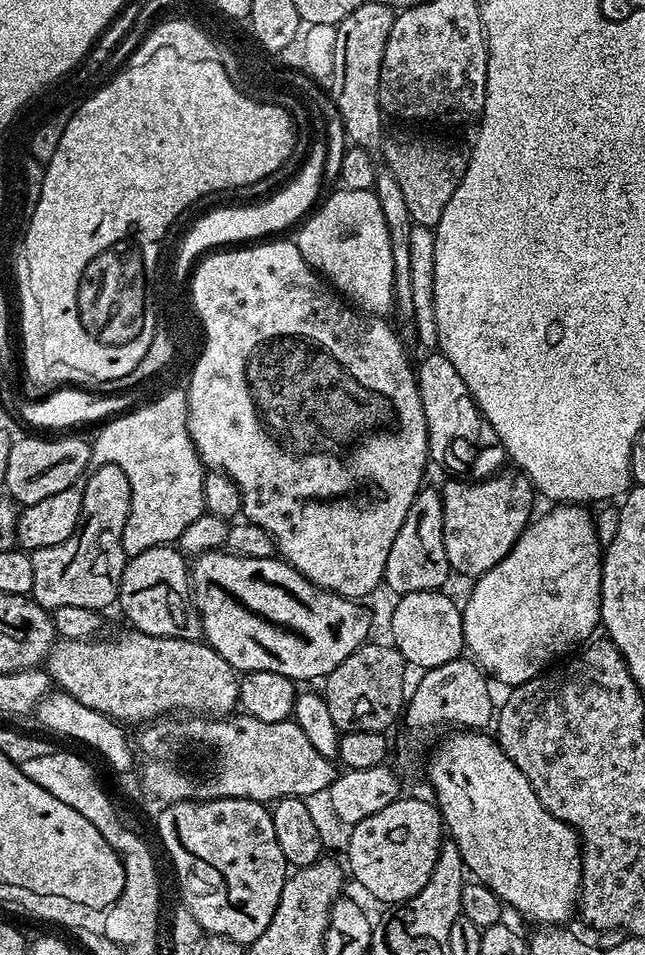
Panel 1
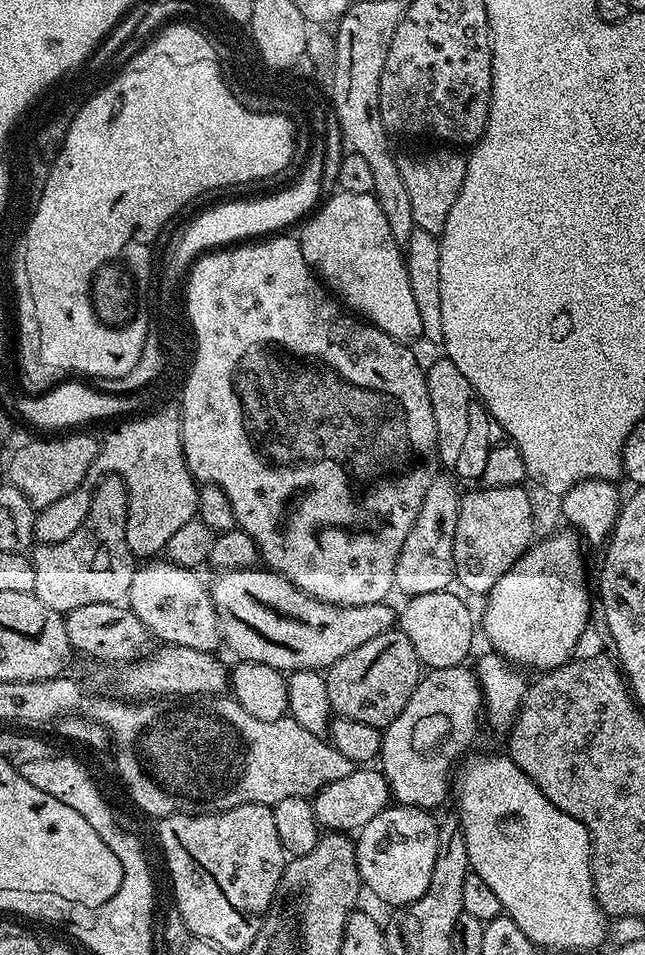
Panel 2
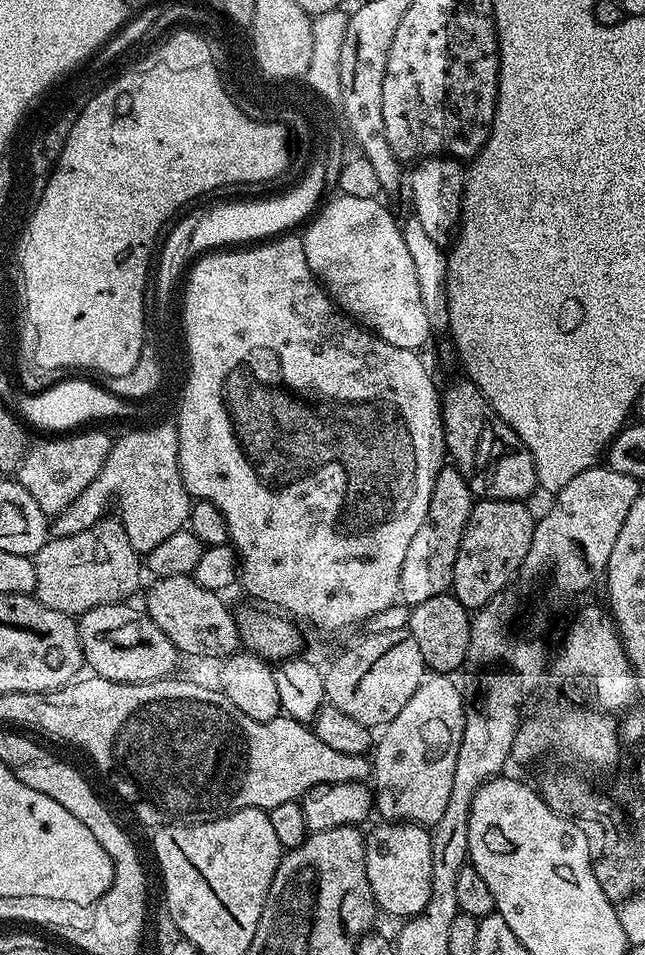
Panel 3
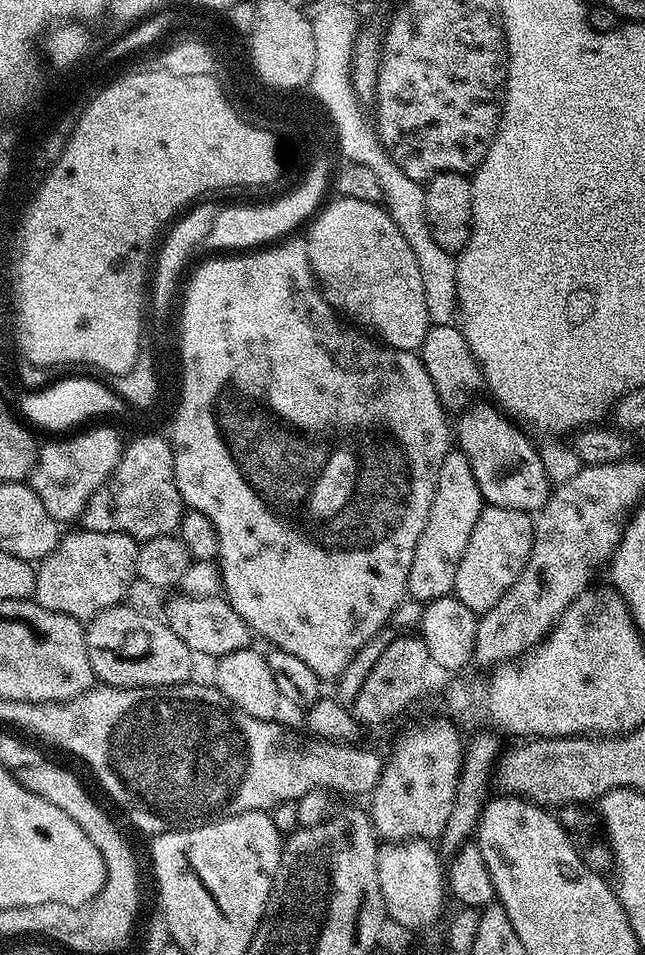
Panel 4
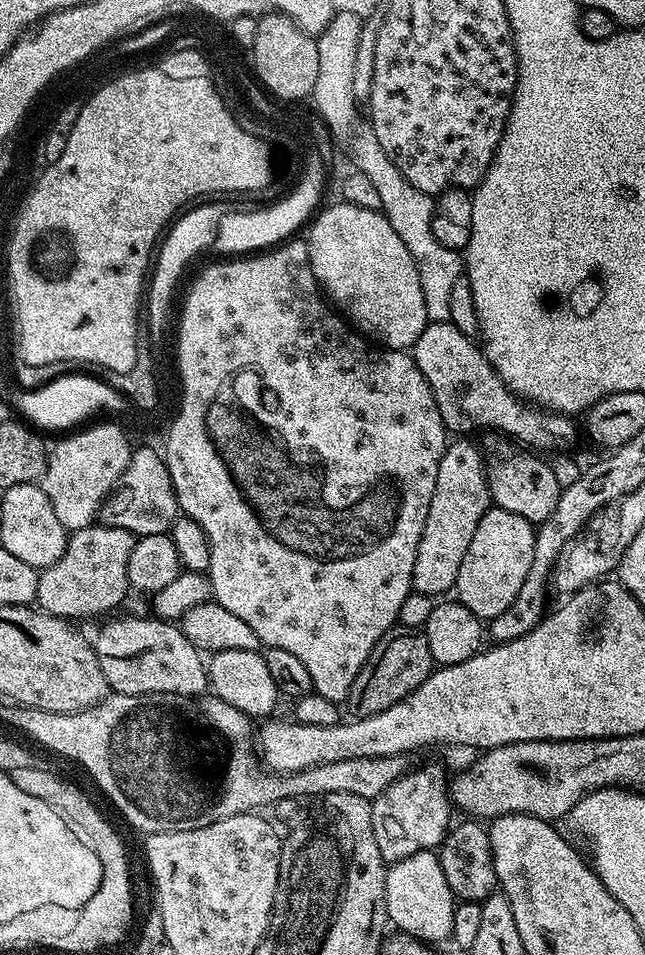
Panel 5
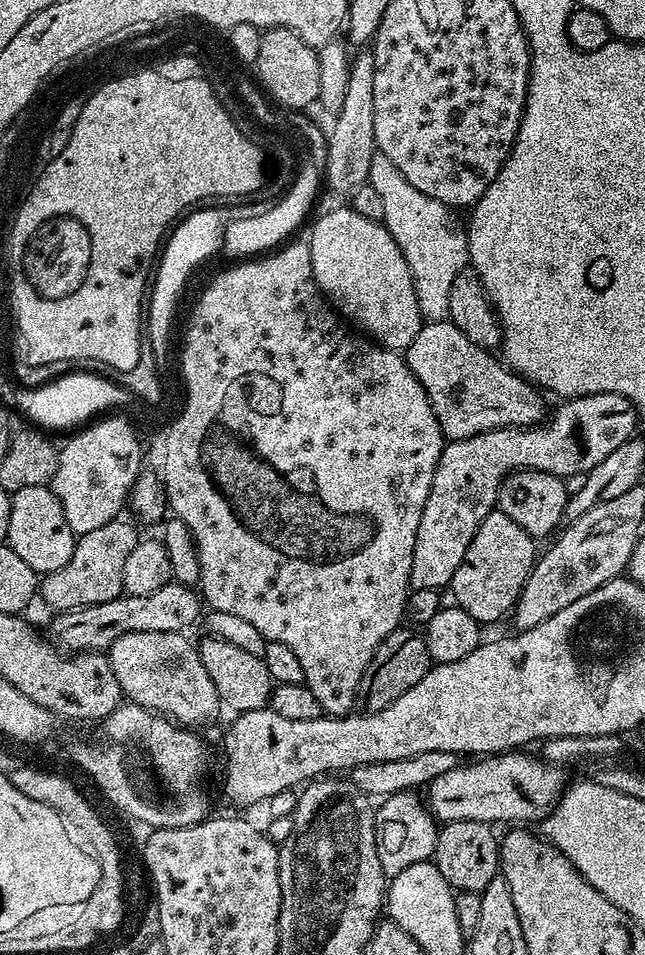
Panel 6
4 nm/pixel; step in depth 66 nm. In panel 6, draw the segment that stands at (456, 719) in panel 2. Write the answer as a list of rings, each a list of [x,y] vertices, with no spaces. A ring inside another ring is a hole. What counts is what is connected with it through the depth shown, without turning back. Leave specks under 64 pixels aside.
[[[416,790],[385,796],[374,812],[376,818],[376,849],[378,862],[385,877],[402,874],[402,870],[423,860],[431,861],[436,855],[438,821],[432,815],[421,793]]]

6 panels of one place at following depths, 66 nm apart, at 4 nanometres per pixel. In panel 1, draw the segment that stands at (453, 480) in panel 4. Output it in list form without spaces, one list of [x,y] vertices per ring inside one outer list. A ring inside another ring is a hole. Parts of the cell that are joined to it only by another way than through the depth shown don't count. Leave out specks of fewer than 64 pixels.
[[[421,487],[410,510],[406,510],[406,522],[390,546],[390,558],[386,558],[383,583],[395,594],[406,592],[434,592],[445,587],[450,569],[444,541],[444,497],[441,489]]]

